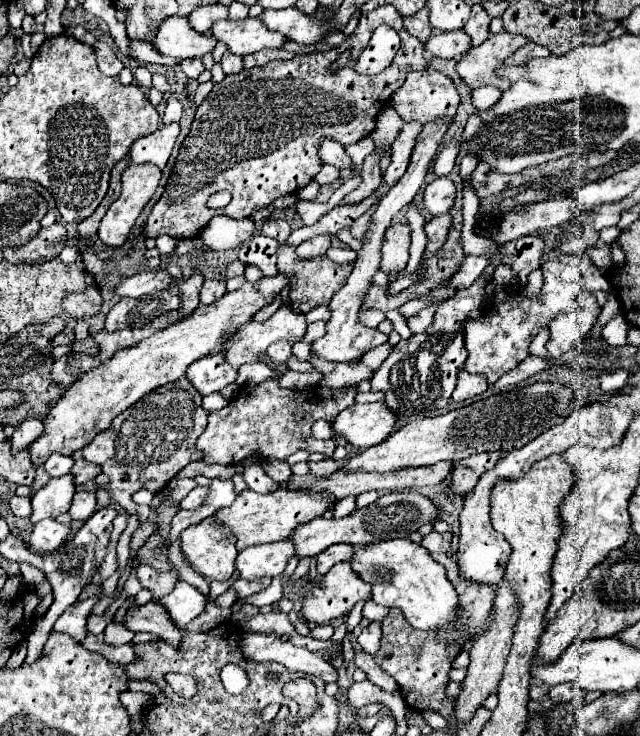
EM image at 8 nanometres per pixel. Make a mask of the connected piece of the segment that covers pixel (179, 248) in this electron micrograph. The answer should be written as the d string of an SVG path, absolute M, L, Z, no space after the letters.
M201 238L190 239L179 239L178 244L175 248L175 255L181 256L187 254L192 248L202 248L204 250L209 250L208 247L202 242Z

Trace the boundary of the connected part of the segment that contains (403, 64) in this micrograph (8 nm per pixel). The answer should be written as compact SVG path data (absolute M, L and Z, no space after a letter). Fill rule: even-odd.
M382 4L372 12L364 12L356 30L338 48L300 54L286 62L274 60L266 66L228 74L222 82L214 84L206 100L196 108L192 128L180 146L166 188L146 220L144 238L158 238L162 234L194 238L216 214L248 218L252 212L270 206L274 198L292 194L296 188L308 184L322 164L316 156L318 138L330 136L348 146L368 136L382 108L380 102L386 102L402 86L404 72L428 66L424 50L424 44L402 26L398 10ZM380 24L392 26L402 36L402 46L384 72L376 76L358 74L354 64ZM346 46L352 50L350 62L340 72L328 76L328 64ZM220 190L230 192L232 202L220 210L208 208L208 198Z

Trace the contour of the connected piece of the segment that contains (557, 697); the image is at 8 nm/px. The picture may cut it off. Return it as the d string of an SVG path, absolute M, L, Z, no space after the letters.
M566 682L566 684L558 684L558 686L552 686L550 692L548 692L548 698L550 698L554 704L558 704L558 702L570 702L570 700L576 698L576 696L584 698L586 692L584 692L582 688L578 688L576 684L570 684L570 682Z

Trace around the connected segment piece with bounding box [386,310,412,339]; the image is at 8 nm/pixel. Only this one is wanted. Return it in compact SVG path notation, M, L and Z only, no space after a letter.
M397 310L388 311L386 313L386 318L393 323L394 330L400 334L402 339L408 339L412 336L412 332L407 326L406 319Z

